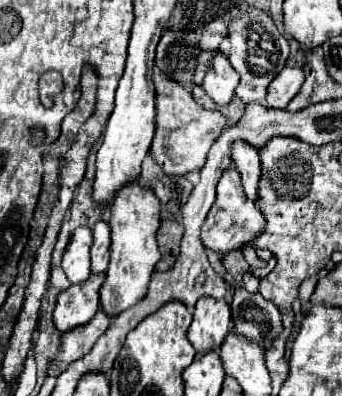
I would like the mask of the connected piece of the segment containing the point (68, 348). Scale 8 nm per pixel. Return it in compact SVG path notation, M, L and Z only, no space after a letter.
M98 309L98 313L92 317L90 323L70 329L62 335L62 351L56 355L56 359L48 367L48 375L60 375L72 361L84 357L96 339L108 329L110 315L104 313L104 309Z

